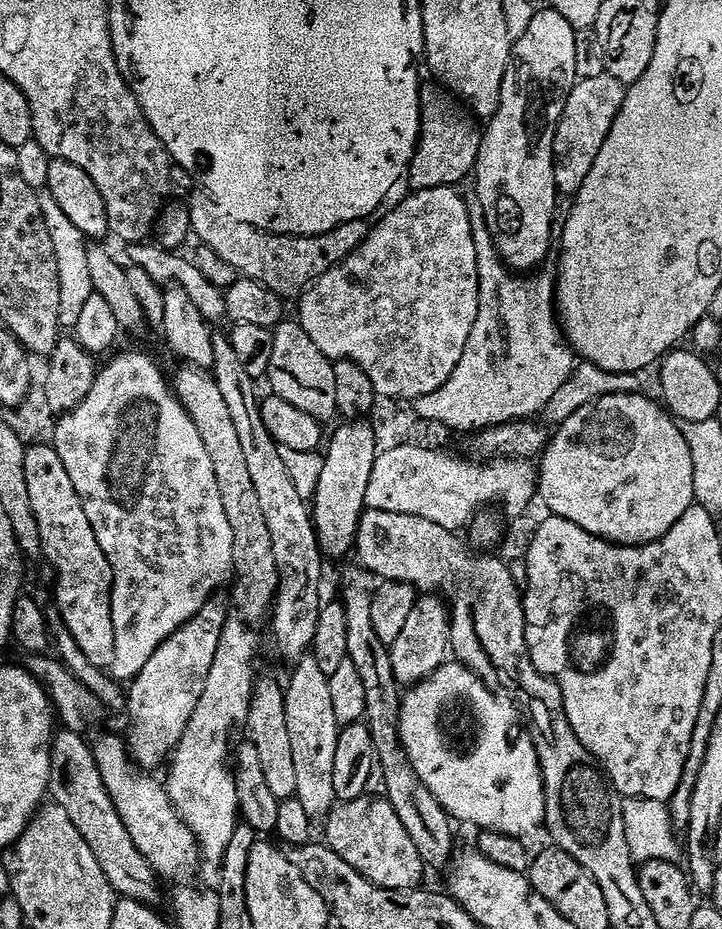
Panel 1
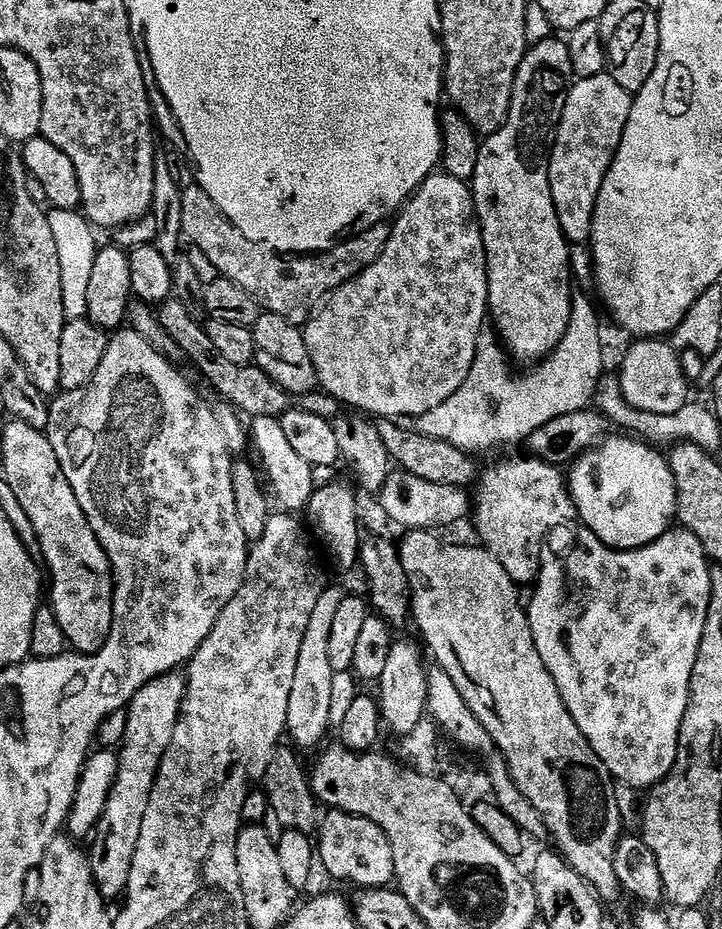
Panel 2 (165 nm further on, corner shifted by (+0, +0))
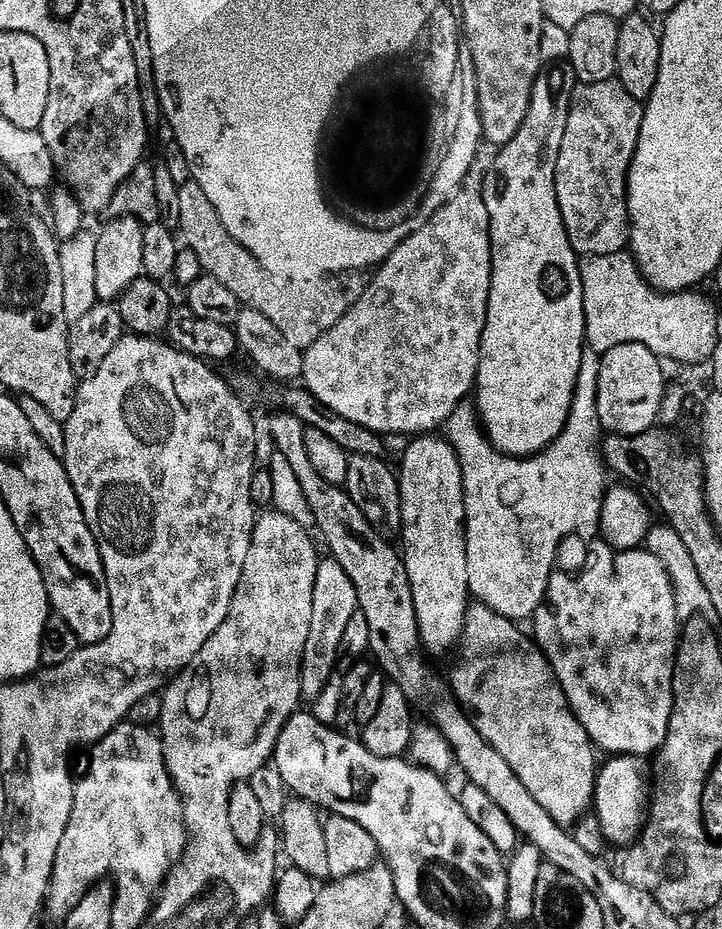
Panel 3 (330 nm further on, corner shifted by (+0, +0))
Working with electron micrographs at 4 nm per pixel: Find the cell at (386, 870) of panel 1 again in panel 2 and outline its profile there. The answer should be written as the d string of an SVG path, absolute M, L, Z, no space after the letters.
M335 810L323 817L318 828L318 860L336 880L357 884L357 889L386 888L395 881L394 850L390 850L390 838L370 818L355 816L349 812Z

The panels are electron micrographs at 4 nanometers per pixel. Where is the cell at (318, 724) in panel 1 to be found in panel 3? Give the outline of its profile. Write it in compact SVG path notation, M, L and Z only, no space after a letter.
M334 558L321 559L318 566L318 578L314 582L314 618L310 622L310 638L306 638L306 650L300 667L300 695L305 701L315 701L326 685L330 683L333 677L331 674L335 670L336 664L338 665L340 643L346 630L351 627L352 618L357 615L357 612L356 587L354 582L350 582L346 570L342 570L342 566Z

